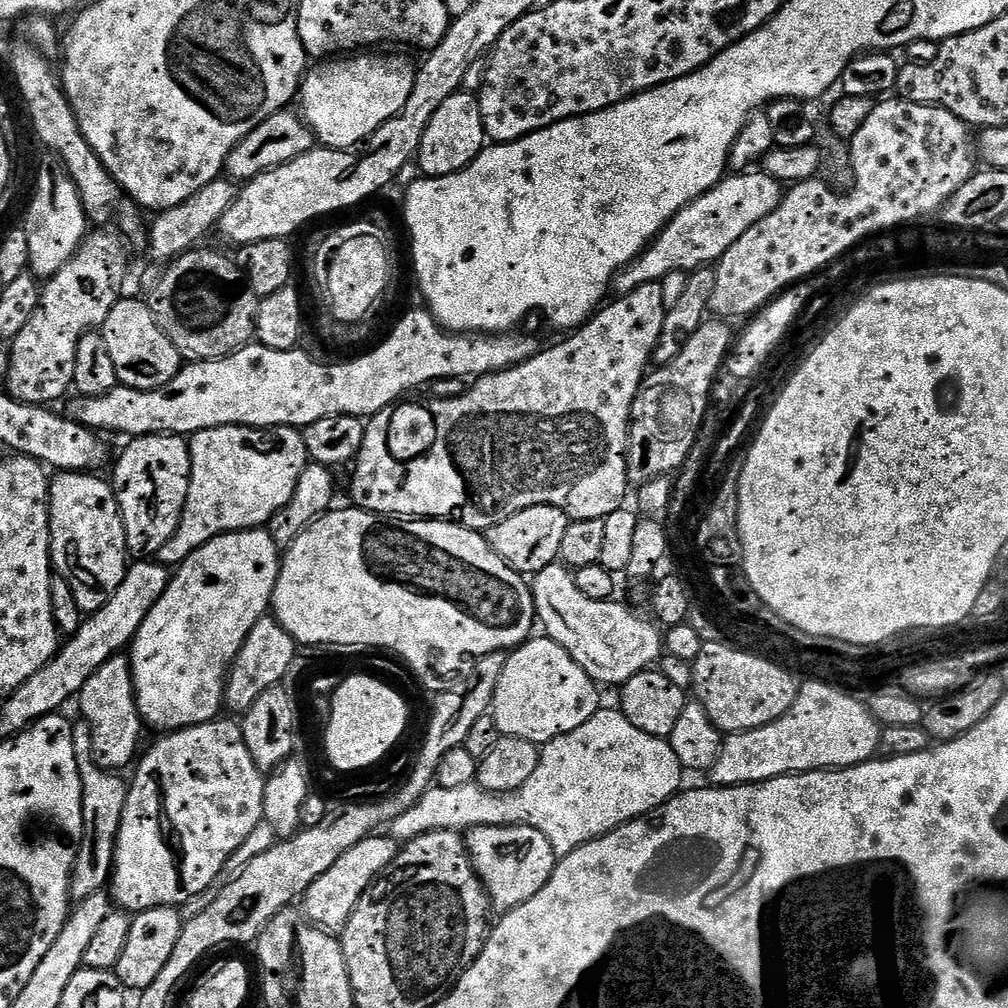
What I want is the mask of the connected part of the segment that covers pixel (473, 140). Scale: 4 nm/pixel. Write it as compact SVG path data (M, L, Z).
M461 90L446 98L446 102L434 110L434 118L430 118L426 134L422 134L418 167L425 177L461 172L467 164L476 160L485 147L486 137L479 99L471 91Z

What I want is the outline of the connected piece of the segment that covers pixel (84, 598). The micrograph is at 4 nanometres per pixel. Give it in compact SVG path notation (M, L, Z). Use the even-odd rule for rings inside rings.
M57 471L48 485L48 525L55 575L70 586L81 612L91 614L122 586L130 553L116 491L103 475Z

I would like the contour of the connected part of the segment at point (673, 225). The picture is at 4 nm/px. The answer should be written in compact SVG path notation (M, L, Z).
M762 170L725 175L709 192L687 204L638 259L616 273L615 291L620 294L633 292L638 286L665 280L675 272L695 272L697 268L715 265L722 254L750 230L750 226L758 226L766 214L773 212L781 199L780 181L770 178Z

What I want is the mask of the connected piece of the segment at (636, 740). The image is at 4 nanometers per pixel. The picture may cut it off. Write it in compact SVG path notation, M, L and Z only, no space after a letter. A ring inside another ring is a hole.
M607 706L601 707L586 722L582 722L582 726L578 726L578 730L570 730L570 734L562 734L558 738L551 740L549 744L540 748L540 761L534 770L534 774L530 774L528 781L522 786L518 786L518 790L513 792L491 792L490 790L482 790L480 784L475 783L470 786L458 786L456 788L447 788L447 786L431 787L425 790L422 798L418 798L418 802L414 802L414 806L410 806L410 810L406 810L406 814L398 814L398 818L394 818L386 825L386 834L391 840L397 842L407 842L418 838L427 832L458 832L467 833L470 828L478 826L498 826L505 828L506 826L530 826L530 830L538 830L538 834L542 834L542 838L546 838L546 842L550 842L550 846L554 850L554 854L558 858L569 856L574 850L578 850L584 844L590 843L591 840L602 838L606 834L610 834L615 828L621 828L624 824L629 824L631 820L638 820L653 812L656 808L671 800L673 796L681 791L684 776L686 777L686 769L678 762L678 758L674 754L672 747L668 745L667 739L659 736L651 736L645 734L642 730L638 730L638 726L634 726L634 722L630 722L624 717L619 707Z

